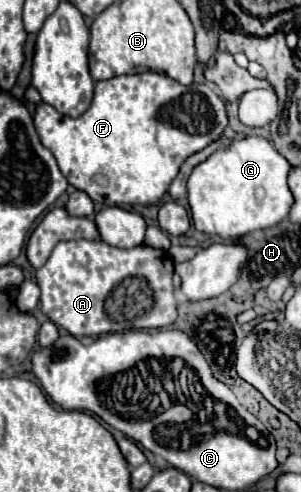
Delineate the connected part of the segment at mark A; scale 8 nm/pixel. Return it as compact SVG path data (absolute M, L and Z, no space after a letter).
M61 241L49 261L37 271L41 287L41 311L55 323L65 327L71 335L97 337L105 333L129 329L161 329L177 319L177 301L173 293L173 259L167 251L149 245L133 249L111 247L105 241Z

